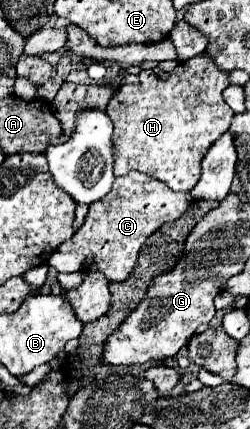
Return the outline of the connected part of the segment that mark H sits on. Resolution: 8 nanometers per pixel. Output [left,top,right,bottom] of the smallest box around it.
[106,55,232,193]

